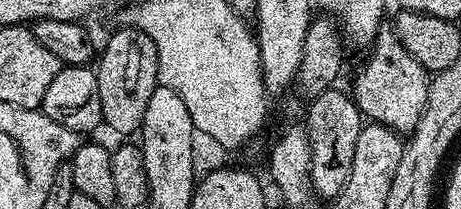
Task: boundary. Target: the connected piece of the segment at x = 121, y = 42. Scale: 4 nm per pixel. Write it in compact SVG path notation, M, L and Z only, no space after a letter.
M127 24L107 40L103 50L101 47L96 58L96 73L100 84L100 108L105 129L126 134L122 136L137 135L144 124L144 112L150 110L148 100L152 100L154 91L159 89L156 44L152 44L143 30Z

